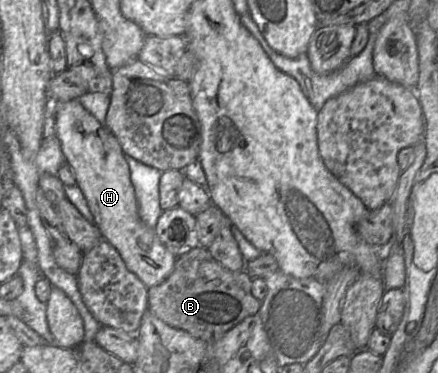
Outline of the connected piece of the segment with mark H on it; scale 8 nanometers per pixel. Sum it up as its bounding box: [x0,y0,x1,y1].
[53,101,177,287]

